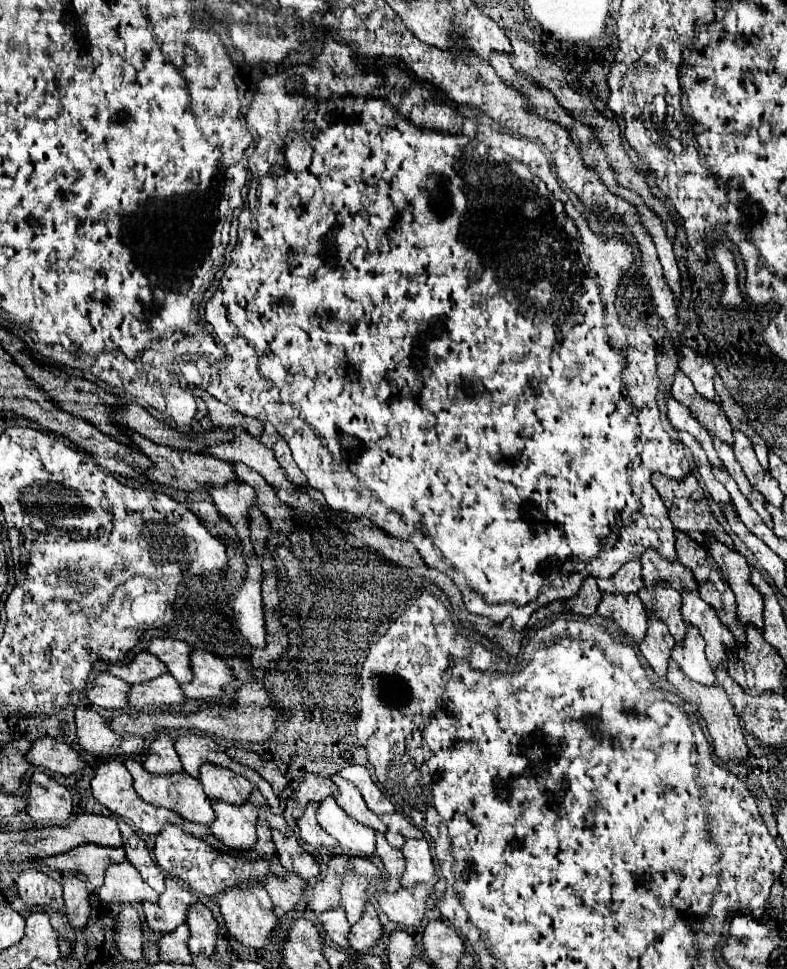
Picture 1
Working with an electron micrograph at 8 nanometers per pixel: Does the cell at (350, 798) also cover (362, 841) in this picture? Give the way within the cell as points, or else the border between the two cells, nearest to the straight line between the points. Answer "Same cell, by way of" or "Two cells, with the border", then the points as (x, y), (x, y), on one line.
Two cells, with the border (333, 797), (336, 803), (348, 815), (357, 819), (358, 823), (374, 829), (375, 832)

